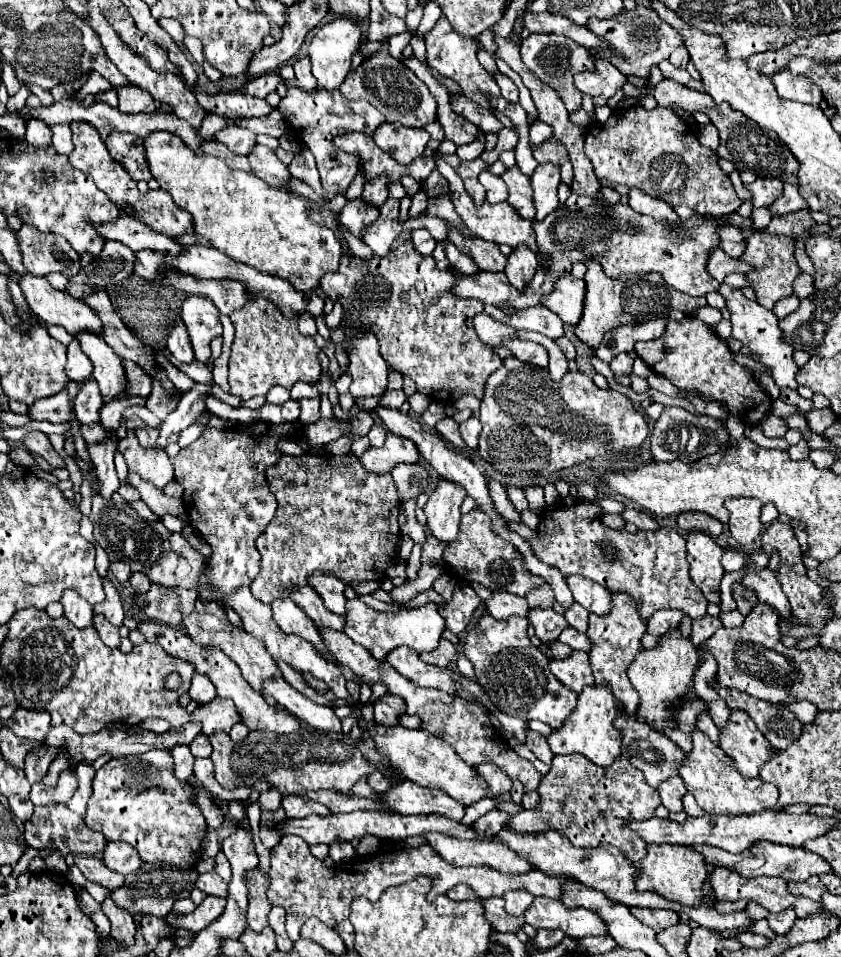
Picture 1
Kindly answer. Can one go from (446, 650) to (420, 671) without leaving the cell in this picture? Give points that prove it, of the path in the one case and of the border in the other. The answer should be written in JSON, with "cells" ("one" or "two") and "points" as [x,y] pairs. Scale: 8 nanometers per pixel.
{"cells":"two","points":[[419,653],[420,658],[424,662],[426,662],[426,664],[439,666],[440,668],[454,668]]}

